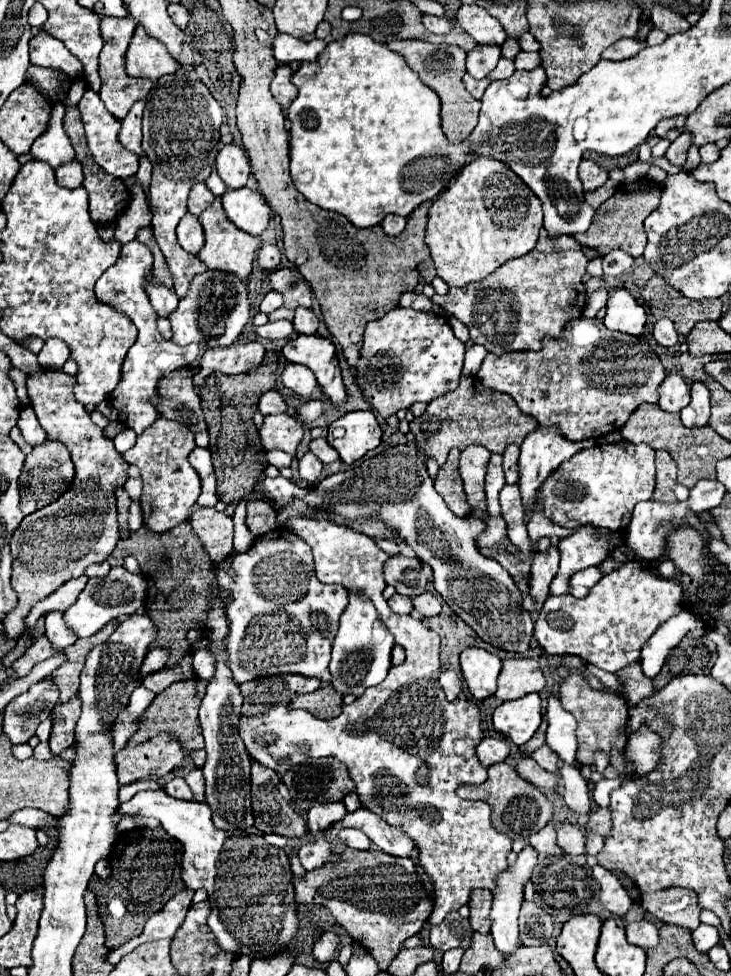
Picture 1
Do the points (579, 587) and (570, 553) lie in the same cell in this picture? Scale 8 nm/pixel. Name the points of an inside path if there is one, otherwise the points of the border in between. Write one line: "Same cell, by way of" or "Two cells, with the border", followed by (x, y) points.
Two cells, with the border (569, 594), (570, 579), (577, 572), (583, 571), (584, 569), (590, 567), (598, 566)

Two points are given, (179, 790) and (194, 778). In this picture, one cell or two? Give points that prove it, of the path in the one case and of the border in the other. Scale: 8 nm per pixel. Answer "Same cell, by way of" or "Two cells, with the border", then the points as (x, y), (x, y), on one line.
Two cells, with the border (185, 778), (186, 783), (190, 786), (190, 789), (192, 790), (193, 800)

